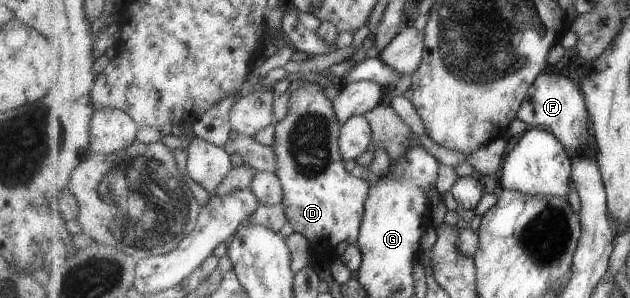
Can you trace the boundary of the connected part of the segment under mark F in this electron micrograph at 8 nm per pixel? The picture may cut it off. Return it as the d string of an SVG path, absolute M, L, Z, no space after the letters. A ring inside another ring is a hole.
M550 67L544 69L544 72L537 77L537 80L534 81L532 87L530 87L529 95L526 96L526 101L522 104L520 111L518 111L518 118L524 121L528 128L547 128L551 132L554 132L556 137L562 141L569 151L569 157L572 161L578 159L578 157L588 157L588 155L594 153L595 135L590 133L591 115L586 96L573 79L554 72L554 68L549 68Z

